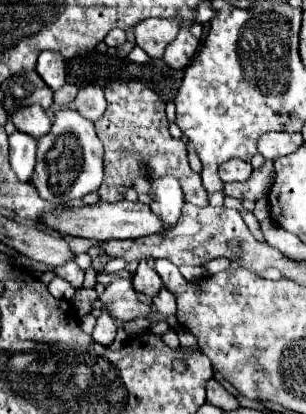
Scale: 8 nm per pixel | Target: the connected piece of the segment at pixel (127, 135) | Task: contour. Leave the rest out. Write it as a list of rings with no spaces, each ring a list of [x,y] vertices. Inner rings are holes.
[[[124,82],[124,84],[108,84],[106,100],[108,110],[100,120],[94,122],[96,134],[104,144],[104,170],[112,172],[104,174],[104,182],[98,188],[102,202],[122,200],[122,194],[130,188],[130,180],[134,180],[136,176],[152,180],[156,176],[172,174],[180,180],[186,202],[206,206],[208,204],[206,190],[202,186],[200,174],[196,174],[188,166],[186,144],[180,138],[172,138],[168,132],[168,118],[164,112],[162,98],[140,82]]]

